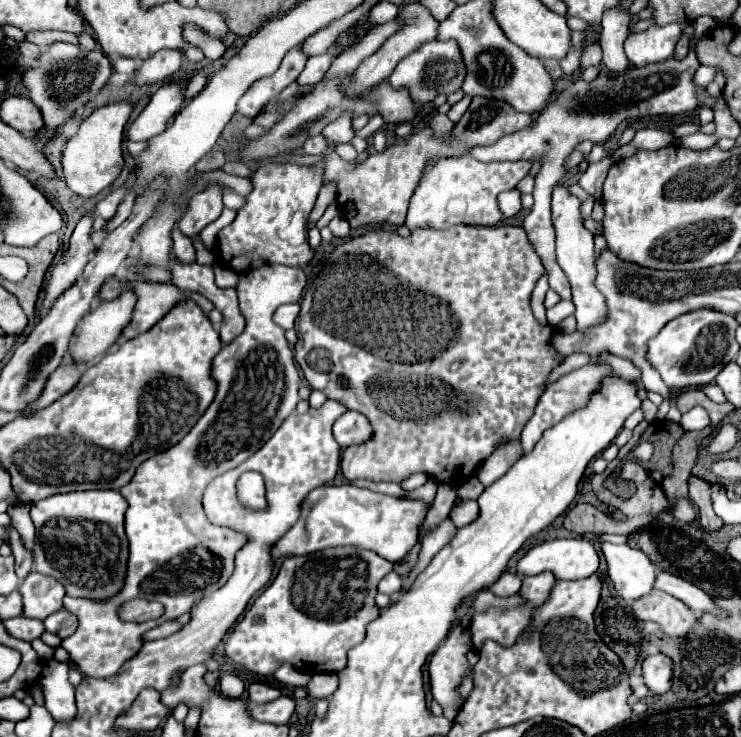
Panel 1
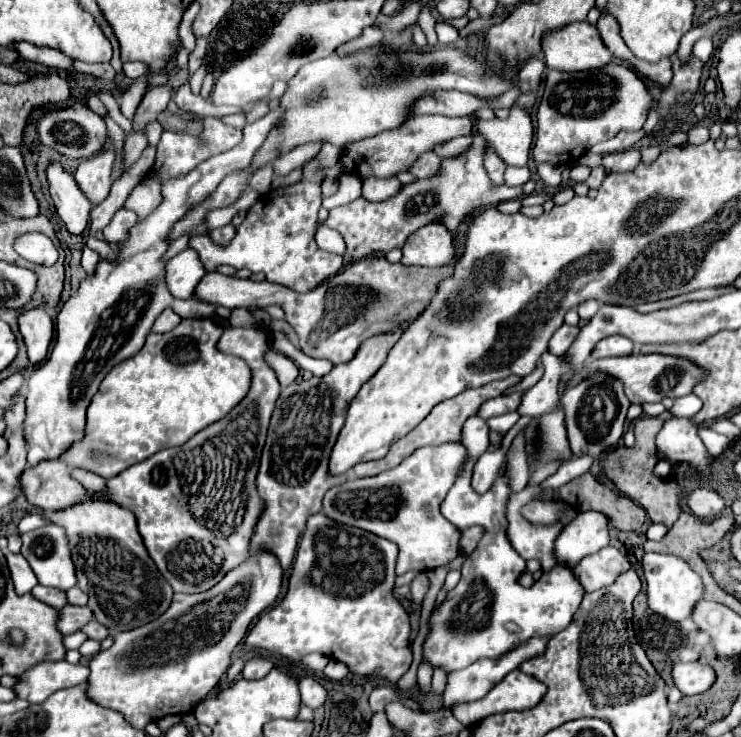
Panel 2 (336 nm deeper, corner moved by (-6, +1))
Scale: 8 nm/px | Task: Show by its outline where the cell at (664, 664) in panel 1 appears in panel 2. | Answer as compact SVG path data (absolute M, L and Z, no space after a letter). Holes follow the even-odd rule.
M676 663L672 669L674 685L684 695L698 695L716 683L716 671L706 663Z

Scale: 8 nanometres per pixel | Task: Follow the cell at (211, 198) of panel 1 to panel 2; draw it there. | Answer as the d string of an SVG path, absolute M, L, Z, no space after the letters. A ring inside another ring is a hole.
M186 249L178 253L174 259L166 263L166 287L174 299L190 299L194 297L196 285L206 275L202 263L198 263L198 255Z

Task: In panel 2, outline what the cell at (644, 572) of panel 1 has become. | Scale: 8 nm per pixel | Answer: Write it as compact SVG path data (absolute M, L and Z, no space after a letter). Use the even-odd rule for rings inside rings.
M646 553L642 557L642 567L646 577L646 587L648 587L650 609L674 623L692 617L694 605L704 595L704 585L700 575L694 569L690 569L690 565L684 559L676 555L662 555L662 553Z

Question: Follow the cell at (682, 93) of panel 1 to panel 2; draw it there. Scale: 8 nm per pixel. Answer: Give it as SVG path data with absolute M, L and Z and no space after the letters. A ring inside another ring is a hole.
M610 63L598 71L562 73L548 71L544 83L544 97L536 113L538 129L532 157L536 163L566 165L566 157L578 159L582 151L600 141L608 141L620 131L640 131L652 97L636 73L624 65Z

